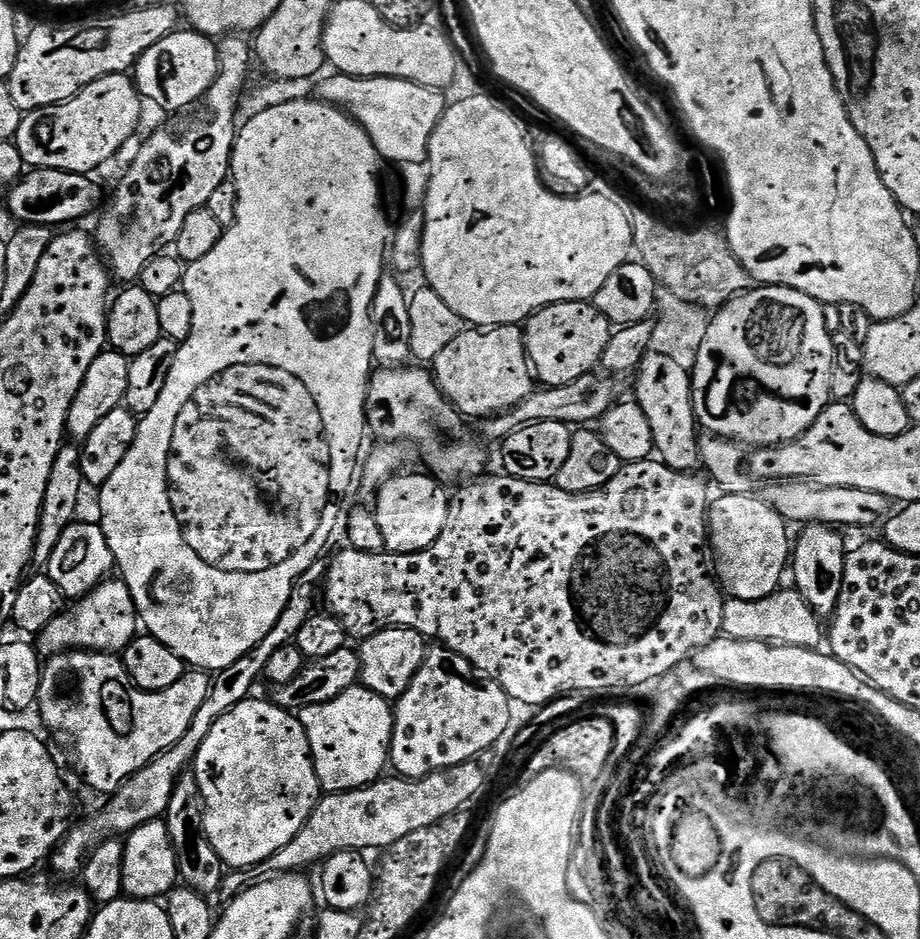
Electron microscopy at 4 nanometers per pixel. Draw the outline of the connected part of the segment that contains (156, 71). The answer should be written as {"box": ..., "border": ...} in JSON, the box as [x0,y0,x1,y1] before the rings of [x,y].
{"box":[134,30,219,112],"border":[[[177,30],[162,38],[162,42],[154,42],[154,46],[142,54],[134,69],[134,79],[147,103],[149,100],[168,112],[180,112],[191,104],[199,105],[219,73],[217,41],[201,32]]]}

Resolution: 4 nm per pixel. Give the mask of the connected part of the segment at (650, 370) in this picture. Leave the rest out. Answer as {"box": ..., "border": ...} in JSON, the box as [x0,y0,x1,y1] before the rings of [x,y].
{"box":[634,350,701,474],"border":[[[650,350],[642,358],[639,368],[634,373],[636,393],[634,399],[642,406],[650,422],[650,434],[654,434],[654,452],[660,463],[675,472],[689,474],[701,467],[700,440],[694,406],[692,405],[692,377],[689,369],[678,366],[667,351]]]}

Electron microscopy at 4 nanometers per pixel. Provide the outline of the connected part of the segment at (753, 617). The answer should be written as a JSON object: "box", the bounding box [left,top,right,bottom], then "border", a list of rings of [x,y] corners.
{"box":[722,590,822,649],"border":[[[777,590],[764,600],[725,599],[722,614],[723,635],[732,640],[764,640],[768,644],[785,644],[799,648],[819,649],[822,644],[821,617],[813,614],[810,606],[795,590]]]}

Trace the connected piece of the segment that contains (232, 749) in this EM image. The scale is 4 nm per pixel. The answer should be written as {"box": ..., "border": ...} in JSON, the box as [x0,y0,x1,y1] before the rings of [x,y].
{"box":[194,698,322,870],"border":[[[249,698],[234,706],[214,726],[194,757],[194,775],[204,799],[204,833],[218,858],[232,870],[252,870],[265,864],[302,826],[316,809],[322,789],[312,761],[310,742],[299,715],[279,708],[271,699]]]}

